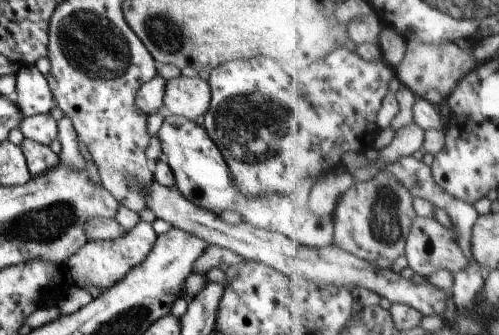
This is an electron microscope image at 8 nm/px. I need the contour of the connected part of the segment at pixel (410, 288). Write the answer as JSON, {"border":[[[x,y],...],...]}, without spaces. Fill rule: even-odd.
{"border":[[[153,180],[146,189],[146,204],[157,219],[163,219],[184,232],[193,233],[207,245],[224,247],[245,259],[246,262],[256,261],[265,264],[287,277],[306,277],[317,283],[335,284],[339,287],[364,287],[381,297],[386,297],[393,304],[410,305],[426,316],[444,317],[447,311],[450,292],[433,287],[428,281],[424,284],[415,284],[415,280],[410,277],[405,278],[402,273],[397,274],[392,269],[381,270],[377,264],[358,258],[355,254],[336,245],[330,245],[328,248],[310,248],[302,240],[293,242],[282,233],[260,230],[246,223],[227,224],[215,213],[195,207],[188,202],[174,186],[172,188],[161,187],[161,184]]]}

